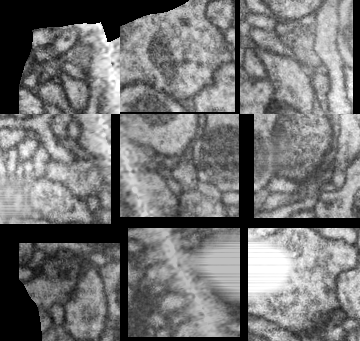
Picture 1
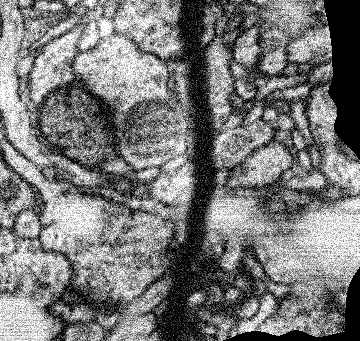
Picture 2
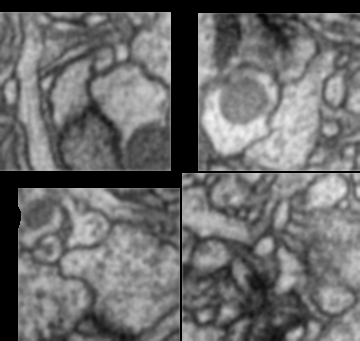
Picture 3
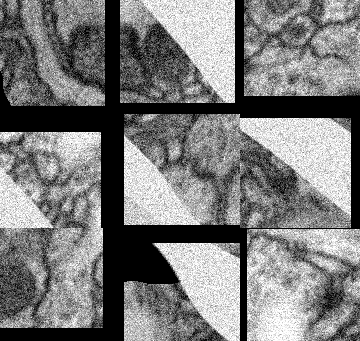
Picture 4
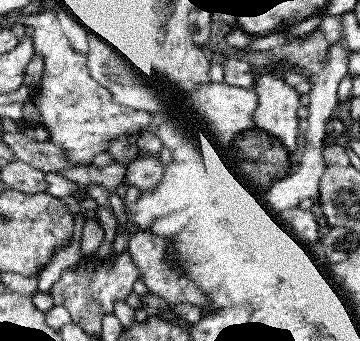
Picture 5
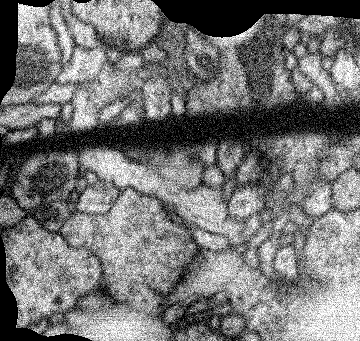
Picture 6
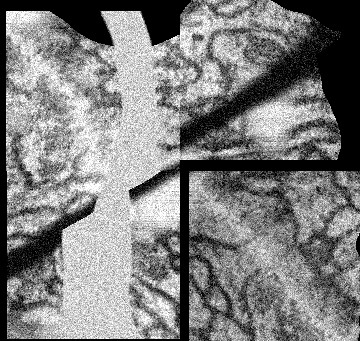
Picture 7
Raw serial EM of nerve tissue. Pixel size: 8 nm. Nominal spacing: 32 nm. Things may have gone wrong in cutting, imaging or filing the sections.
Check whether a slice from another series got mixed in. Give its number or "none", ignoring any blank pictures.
7

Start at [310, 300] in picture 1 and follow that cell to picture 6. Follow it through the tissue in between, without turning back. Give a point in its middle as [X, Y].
[143, 250]

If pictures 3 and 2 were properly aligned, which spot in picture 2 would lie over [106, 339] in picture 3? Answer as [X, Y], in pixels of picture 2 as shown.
[96, 310]

